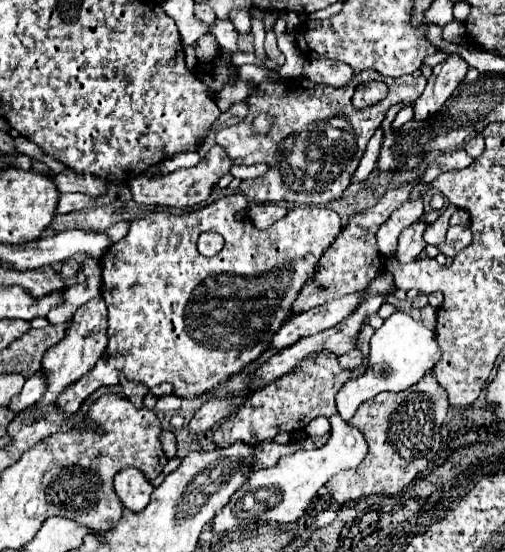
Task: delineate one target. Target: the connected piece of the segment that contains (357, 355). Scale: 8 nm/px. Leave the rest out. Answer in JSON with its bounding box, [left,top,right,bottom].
[339,348,363,370]

